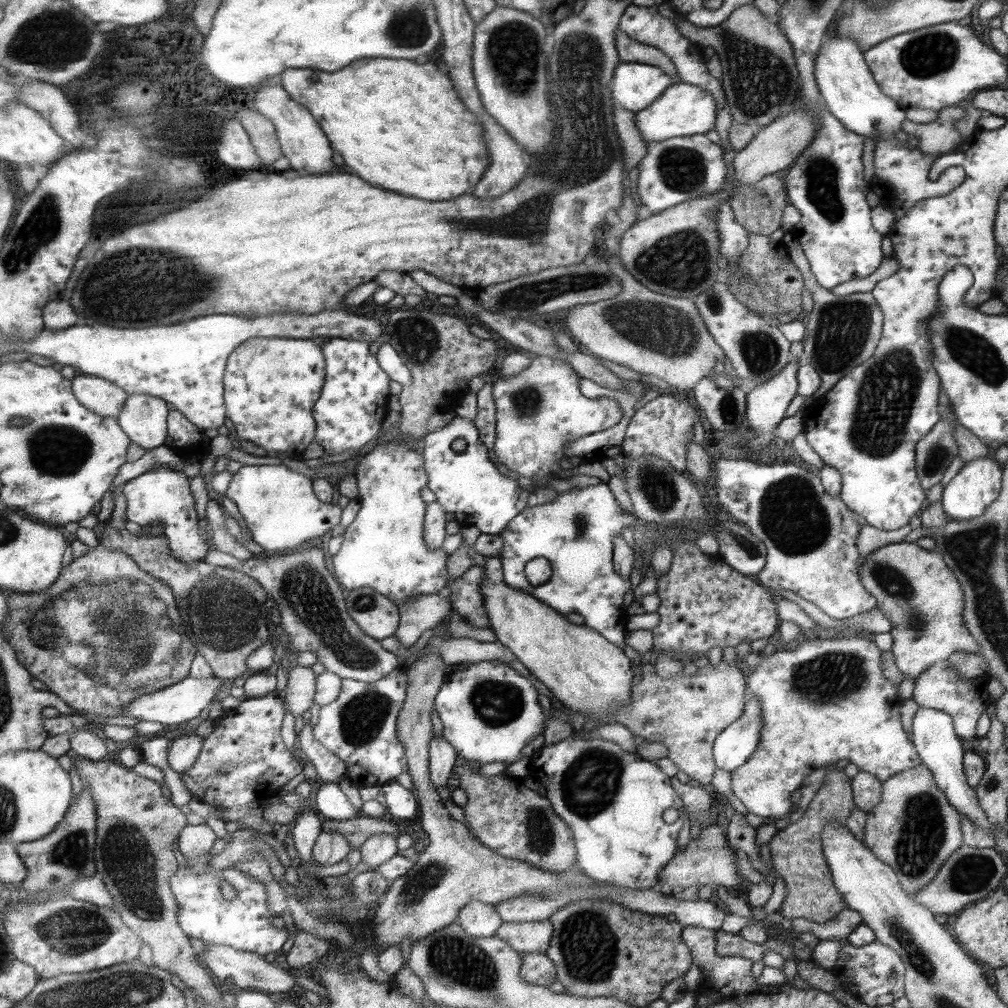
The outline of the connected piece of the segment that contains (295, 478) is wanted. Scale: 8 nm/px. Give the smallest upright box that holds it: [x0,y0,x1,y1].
[225,466,339,550]

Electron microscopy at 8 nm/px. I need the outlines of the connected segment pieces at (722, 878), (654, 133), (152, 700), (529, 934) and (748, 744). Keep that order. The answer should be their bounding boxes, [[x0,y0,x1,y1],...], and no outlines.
[[659,825,742,893],[634,83,715,142],[122,676,221,725],[496,922,552,954],[712,697,760,772]]

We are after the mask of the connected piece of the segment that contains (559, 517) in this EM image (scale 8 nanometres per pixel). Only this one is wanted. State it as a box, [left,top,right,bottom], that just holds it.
[497,483,635,650]

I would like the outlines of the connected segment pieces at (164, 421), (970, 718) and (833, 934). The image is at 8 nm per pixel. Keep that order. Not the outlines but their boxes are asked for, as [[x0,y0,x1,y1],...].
[[118,394,170,451],[912,661,991,741],[791,909,861,940]]

